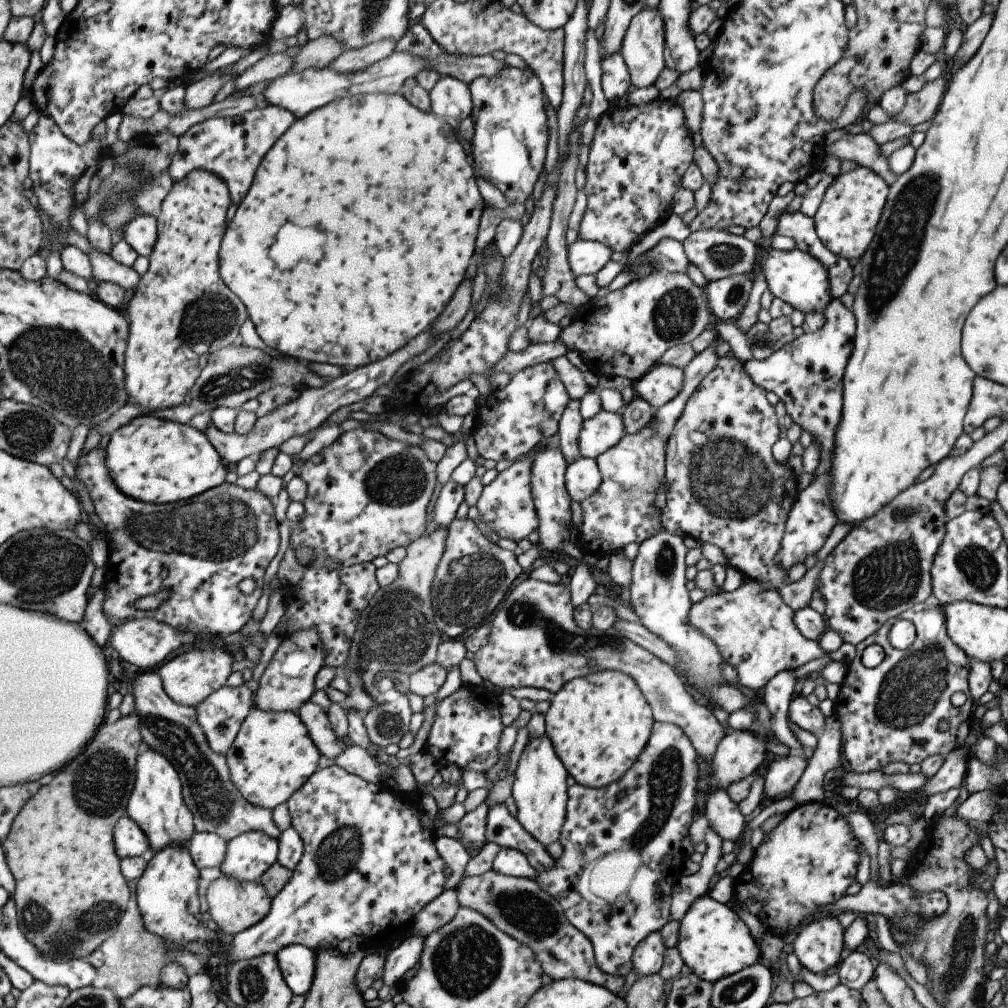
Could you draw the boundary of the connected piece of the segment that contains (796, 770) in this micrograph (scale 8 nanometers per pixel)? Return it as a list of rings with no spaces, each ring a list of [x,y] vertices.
[[[798,753],[772,758],[763,778],[763,796],[773,800],[790,792],[807,766],[808,760]]]

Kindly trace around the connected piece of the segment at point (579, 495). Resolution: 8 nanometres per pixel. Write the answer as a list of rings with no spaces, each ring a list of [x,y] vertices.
[[[581,457],[568,464],[565,469],[564,483],[570,500],[580,503],[591,496],[601,484],[601,475],[595,460]]]

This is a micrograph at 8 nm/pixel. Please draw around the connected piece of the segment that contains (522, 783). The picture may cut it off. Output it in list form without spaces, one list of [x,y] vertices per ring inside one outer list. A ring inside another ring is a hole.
[[[545,733],[539,737],[528,739],[524,744],[511,780],[510,795],[514,798],[516,819],[543,846],[558,839],[566,813],[565,778],[567,776],[568,772],[557,758]]]

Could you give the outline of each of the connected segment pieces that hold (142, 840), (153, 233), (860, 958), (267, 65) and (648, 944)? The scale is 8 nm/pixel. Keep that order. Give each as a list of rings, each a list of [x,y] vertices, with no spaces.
[[[129,814],[117,823],[115,841],[121,859],[150,855],[151,845],[147,833]]]
[[[144,215],[133,219],[123,230],[121,236],[144,257],[149,258],[158,241],[158,218]]]
[[[853,950],[837,964],[838,982],[847,988],[860,988],[874,976],[874,961],[865,953]]]
[[[282,53],[263,55],[258,61],[248,66],[245,71],[235,76],[234,95],[244,91],[247,87],[257,84],[261,81],[272,81],[277,77],[289,72],[292,65],[292,58],[283,56]]]
[[[659,931],[650,932],[643,940],[640,940],[630,958],[632,969],[637,973],[636,977],[657,973],[662,965],[665,949],[666,946]]]

